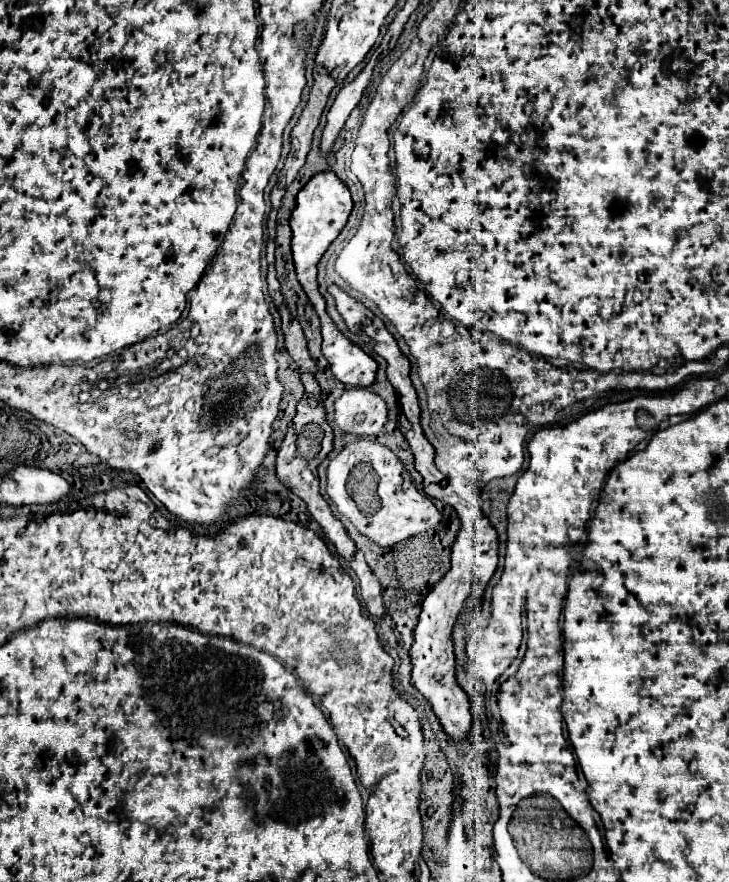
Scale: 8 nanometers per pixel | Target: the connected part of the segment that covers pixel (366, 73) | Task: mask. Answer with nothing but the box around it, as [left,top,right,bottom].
[320,41,388,154]

